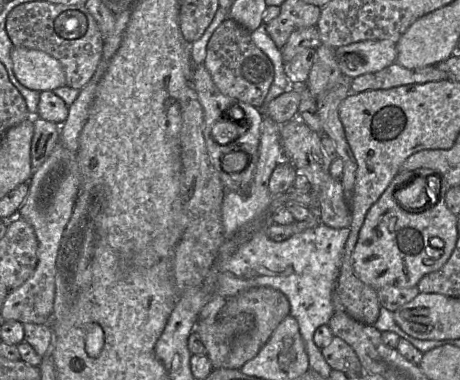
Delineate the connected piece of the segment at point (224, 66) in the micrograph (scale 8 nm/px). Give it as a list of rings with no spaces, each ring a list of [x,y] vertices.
[[[227,18],[212,34],[202,64],[221,93],[260,109],[273,82],[274,70],[269,58],[251,39],[250,33]]]

